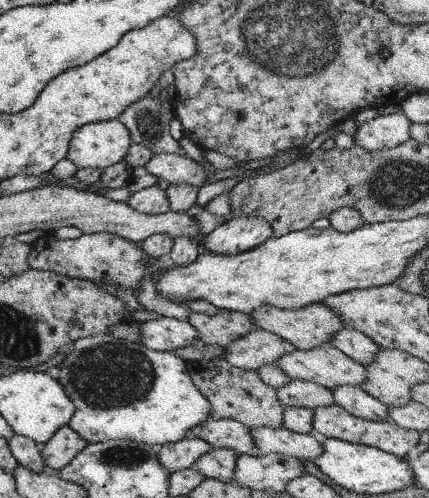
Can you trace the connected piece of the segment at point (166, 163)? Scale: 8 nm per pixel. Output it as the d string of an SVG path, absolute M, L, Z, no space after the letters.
M159 153L151 156L144 166L148 173L158 179L164 179L172 185L190 184L200 189L206 185L206 169L192 157L186 155Z

